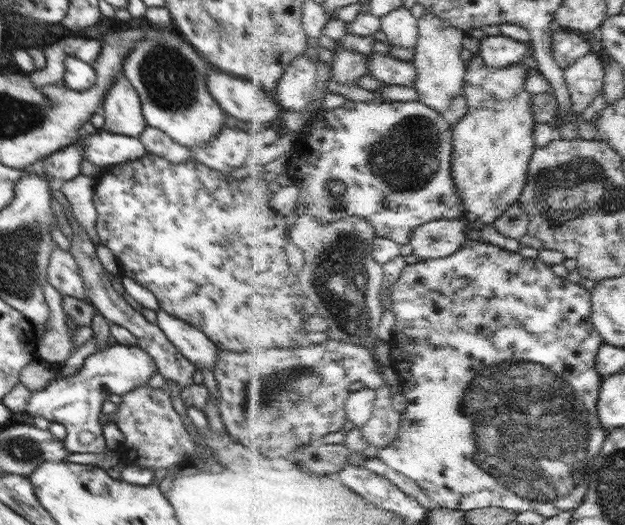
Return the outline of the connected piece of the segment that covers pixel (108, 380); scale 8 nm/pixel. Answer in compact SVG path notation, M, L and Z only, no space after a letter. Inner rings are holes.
M114 344L105 350L97 349L75 374L66 378L55 377L41 391L32 392L25 410L32 416L39 414L64 425L68 431L64 446L70 453L102 453L108 449L99 422L103 402L109 399L109 395L122 396L147 384L157 371L153 358L137 345Z

